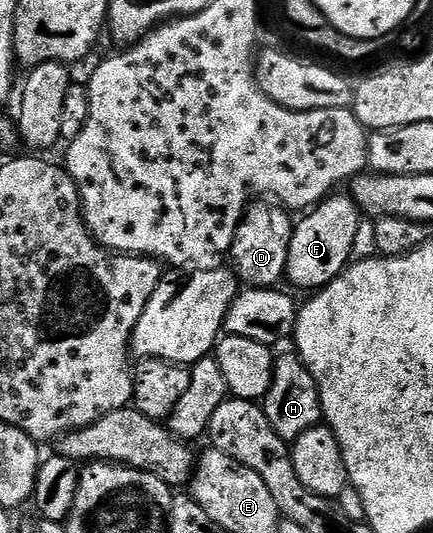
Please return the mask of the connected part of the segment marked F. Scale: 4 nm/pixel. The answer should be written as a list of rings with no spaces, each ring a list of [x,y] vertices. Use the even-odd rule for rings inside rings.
[[[346,193],[338,194],[322,199],[310,213],[300,217],[303,219],[295,222],[295,231],[289,240],[289,260],[285,278],[299,290],[314,292],[323,289],[342,274],[352,261],[354,240],[361,223],[361,211],[354,199],[348,198]]]

